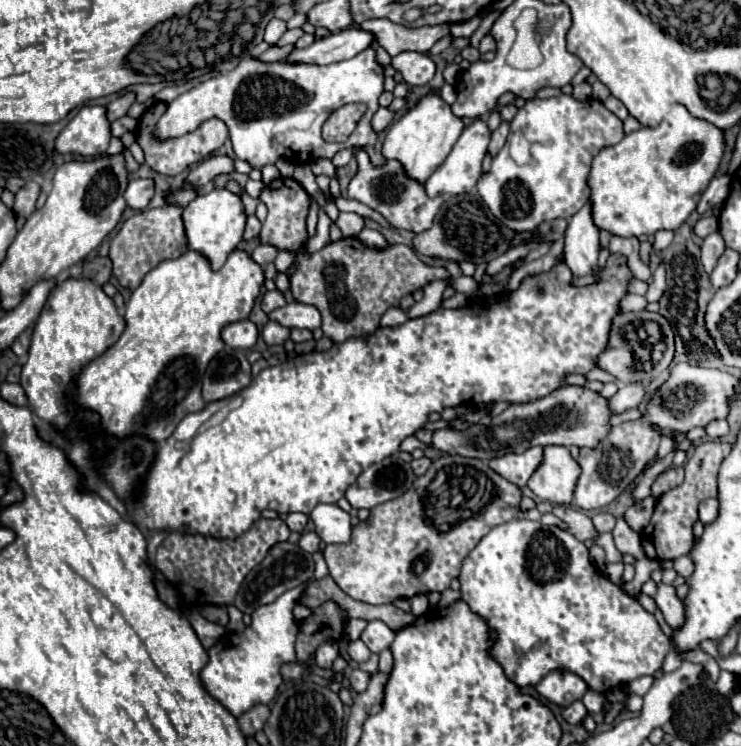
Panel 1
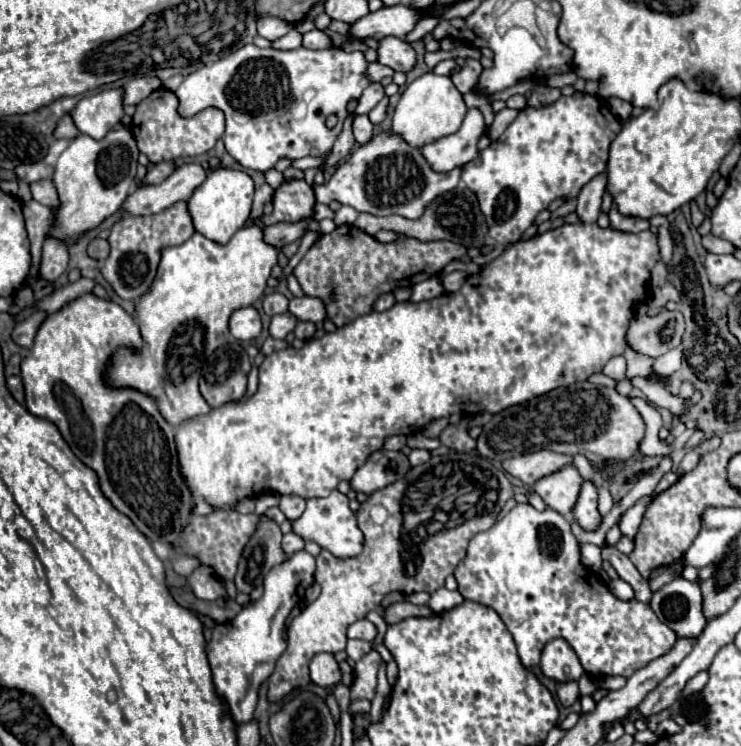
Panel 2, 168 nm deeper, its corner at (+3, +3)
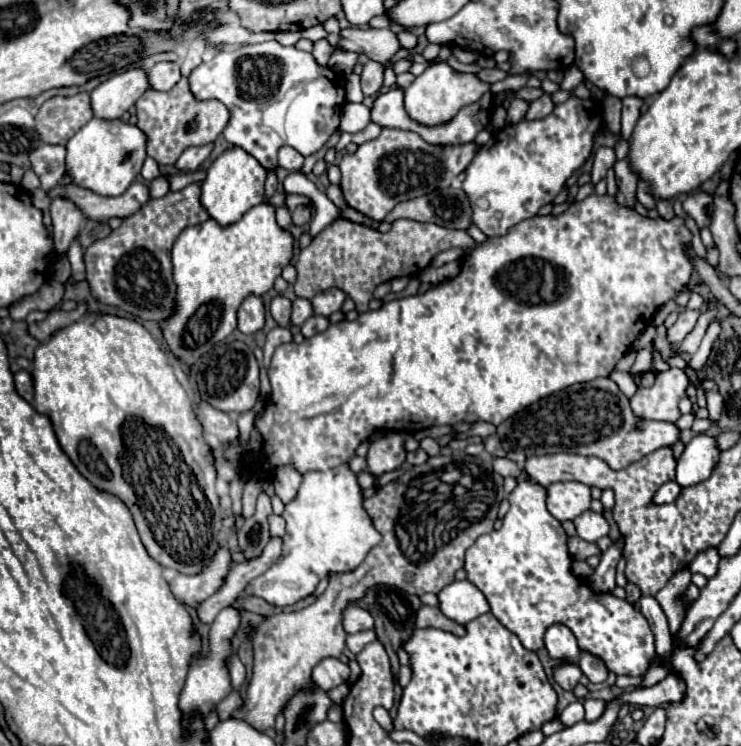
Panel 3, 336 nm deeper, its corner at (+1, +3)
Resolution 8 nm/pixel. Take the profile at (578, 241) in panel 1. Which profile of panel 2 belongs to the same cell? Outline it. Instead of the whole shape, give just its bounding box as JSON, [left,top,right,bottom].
[575,174,605,224]

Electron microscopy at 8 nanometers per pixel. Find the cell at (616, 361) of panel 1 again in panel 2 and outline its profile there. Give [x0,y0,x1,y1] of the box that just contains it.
[627,312,683,358]

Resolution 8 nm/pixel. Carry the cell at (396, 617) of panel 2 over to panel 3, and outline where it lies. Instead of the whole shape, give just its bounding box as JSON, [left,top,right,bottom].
[417,606,465,636]

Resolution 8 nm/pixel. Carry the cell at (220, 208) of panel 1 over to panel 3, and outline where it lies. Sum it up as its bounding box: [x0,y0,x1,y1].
[201,146,267,226]

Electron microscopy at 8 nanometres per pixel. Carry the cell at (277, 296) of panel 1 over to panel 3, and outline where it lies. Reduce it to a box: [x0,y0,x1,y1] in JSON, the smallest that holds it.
[271,296,291,328]

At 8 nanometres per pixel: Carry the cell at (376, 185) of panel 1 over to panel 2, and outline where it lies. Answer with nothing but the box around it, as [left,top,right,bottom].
[315,134,459,220]

